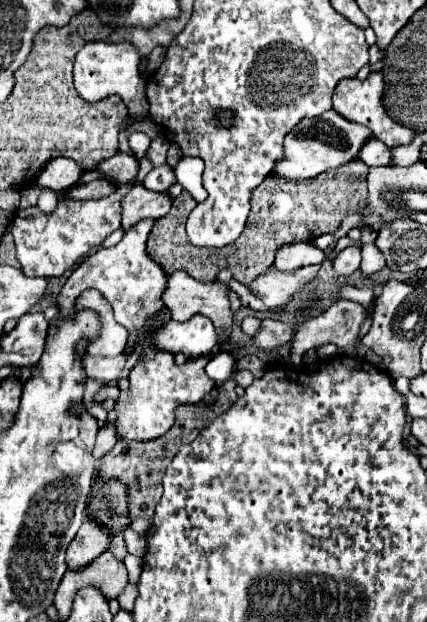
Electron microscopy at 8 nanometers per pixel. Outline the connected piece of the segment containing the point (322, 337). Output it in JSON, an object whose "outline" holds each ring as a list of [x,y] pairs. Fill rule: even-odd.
{"outline":[[[342,299],[342,301],[332,303],[330,309],[326,309],[322,315],[308,319],[308,321],[304,321],[302,325],[298,325],[298,327],[294,329],[294,337],[292,337],[292,343],[290,343],[290,357],[288,357],[290,365],[298,367],[298,365],[300,365],[300,357],[302,357],[306,351],[318,349],[318,345],[326,345],[326,343],[334,343],[334,345],[336,345],[338,349],[342,349],[346,355],[356,355],[356,349],[358,349],[356,343],[358,343],[358,337],[360,337],[358,327],[360,327],[360,323],[362,323],[366,317],[368,317],[368,311],[366,311],[362,305],[354,303],[354,301]]]}

